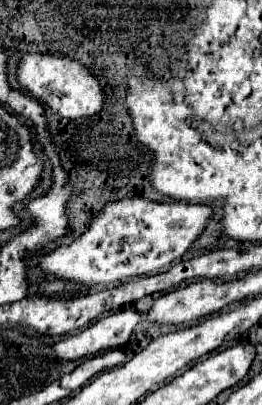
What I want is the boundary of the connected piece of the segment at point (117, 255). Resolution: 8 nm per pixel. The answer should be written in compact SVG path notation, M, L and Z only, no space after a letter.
M140 197L122 199L106 205L92 219L88 231L82 237L70 245L62 245L52 253L42 255L40 267L44 273L54 273L56 277L78 281L88 287L148 275L184 255L190 245L204 233L212 213L214 211L208 205L182 201L158 203Z

